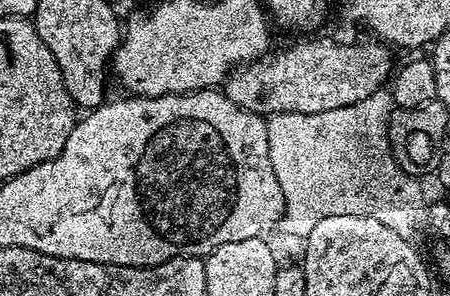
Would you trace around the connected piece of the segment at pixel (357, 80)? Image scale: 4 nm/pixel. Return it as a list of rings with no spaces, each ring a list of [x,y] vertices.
[[[319,36],[316,40],[303,40],[292,48],[272,51],[232,68],[221,91],[234,104],[258,112],[264,118],[277,112],[321,114],[325,110],[353,106],[369,98],[369,94],[380,91],[393,72],[392,49],[378,38],[370,39],[334,40],[331,36]]]

